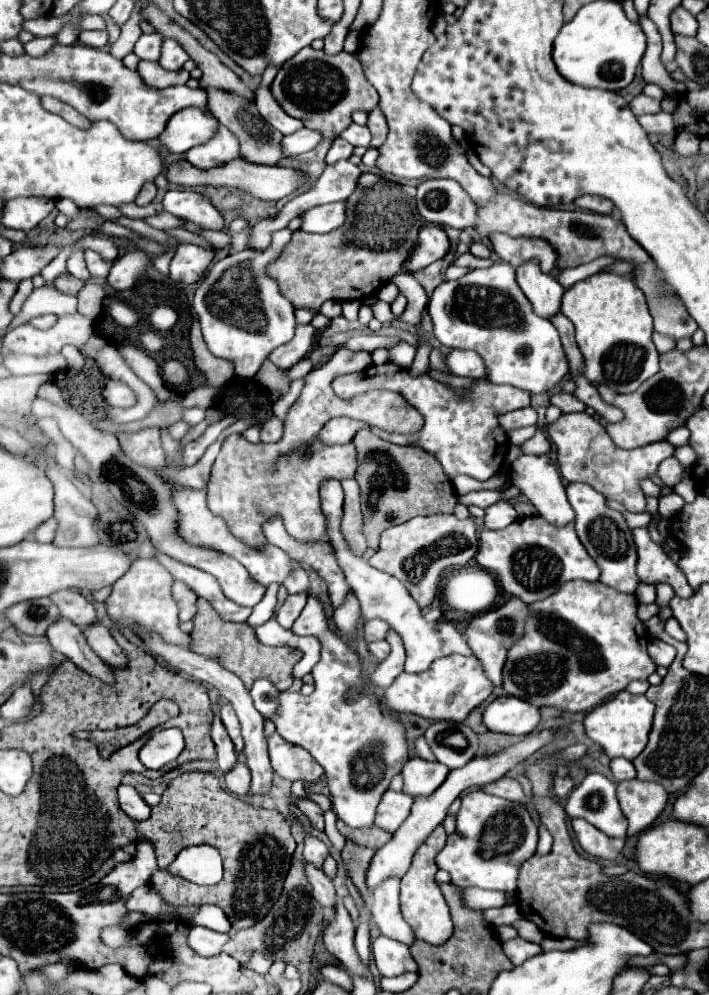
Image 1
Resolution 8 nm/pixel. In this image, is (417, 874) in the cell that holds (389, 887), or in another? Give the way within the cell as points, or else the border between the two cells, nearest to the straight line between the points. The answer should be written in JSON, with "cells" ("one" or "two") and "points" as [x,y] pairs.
{"cells":"two","points":[[401,878],[399,894],[400,911],[406,923],[414,930],[417,940]]}

